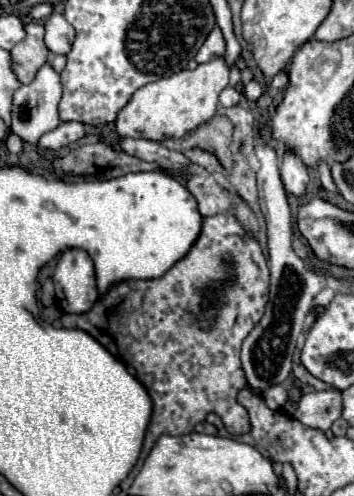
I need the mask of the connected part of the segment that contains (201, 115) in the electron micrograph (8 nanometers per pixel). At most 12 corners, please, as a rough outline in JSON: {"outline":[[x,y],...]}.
{"outline":[[226,58],[140,88],[116,130],[154,142],[208,122]]}

